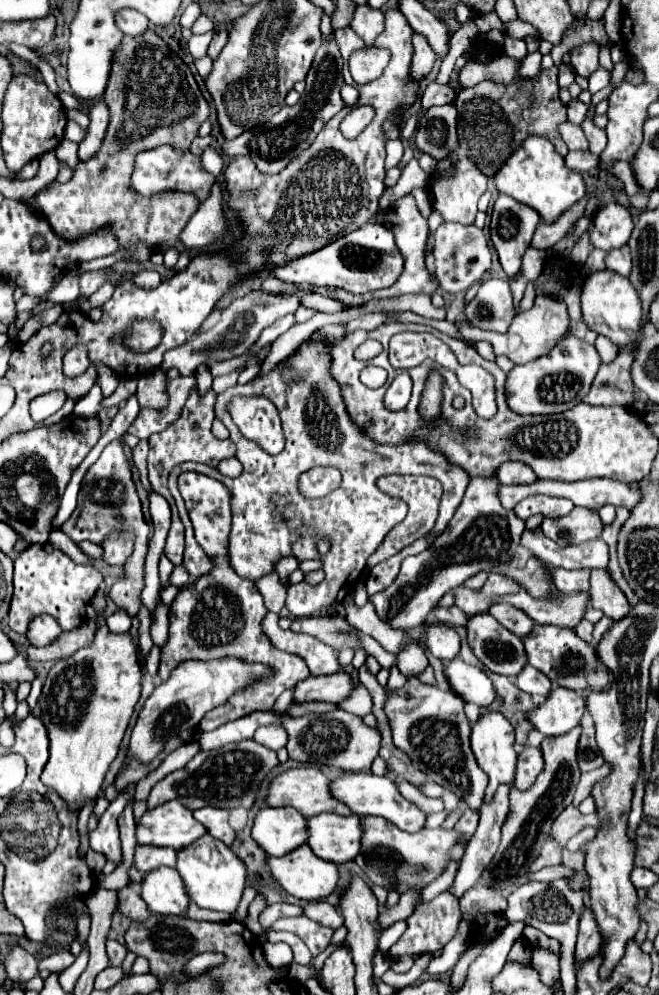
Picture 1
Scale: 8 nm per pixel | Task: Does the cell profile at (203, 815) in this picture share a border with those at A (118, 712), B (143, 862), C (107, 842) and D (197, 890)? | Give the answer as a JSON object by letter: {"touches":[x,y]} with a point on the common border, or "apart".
{"A":"apart","B":"apart","C":"apart","D":{"touches":[218,839]}}

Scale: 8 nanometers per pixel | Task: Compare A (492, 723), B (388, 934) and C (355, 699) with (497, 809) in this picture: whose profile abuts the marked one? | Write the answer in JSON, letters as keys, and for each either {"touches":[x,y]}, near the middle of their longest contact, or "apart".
{"A":{"touches":[495,793]},"B":"apart","C":"apart"}

